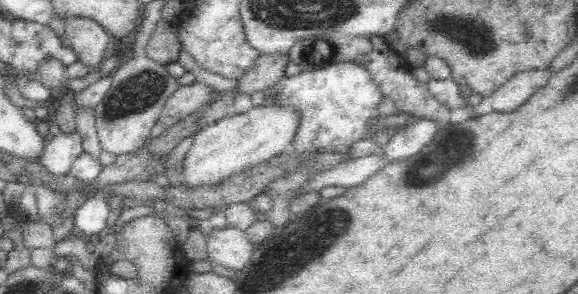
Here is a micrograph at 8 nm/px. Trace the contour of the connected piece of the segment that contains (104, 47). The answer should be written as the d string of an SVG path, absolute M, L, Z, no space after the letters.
M65 16L63 41L73 47L79 61L97 69L113 50L110 34L96 21L87 16Z

